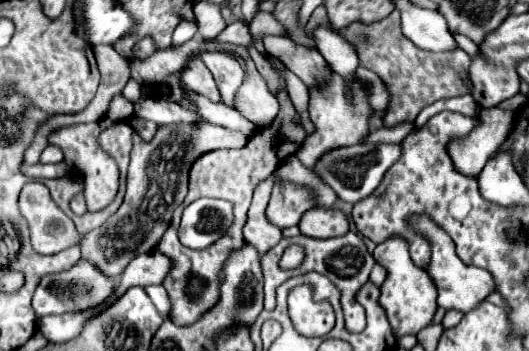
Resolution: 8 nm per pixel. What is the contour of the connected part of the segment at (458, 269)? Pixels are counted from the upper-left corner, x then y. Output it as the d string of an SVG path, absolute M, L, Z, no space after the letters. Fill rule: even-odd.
M416 216L414 226L418 230L422 230L432 242L432 258L430 258L430 264L426 266L426 272L432 278L434 286L438 288L438 306L442 306L446 310L456 308L456 310L468 312L468 310L476 308L476 304L486 300L486 296L494 290L492 276L488 276L488 272L484 272L482 268L466 266L460 258L456 258L454 246L450 242L450 238L446 236L446 232L440 232L440 228L436 228L436 224L432 224L432 220L428 220L426 216Z

